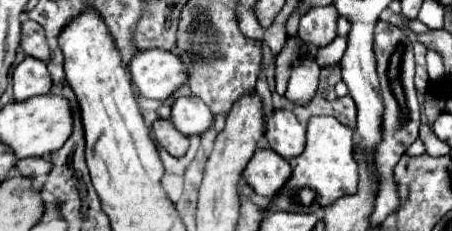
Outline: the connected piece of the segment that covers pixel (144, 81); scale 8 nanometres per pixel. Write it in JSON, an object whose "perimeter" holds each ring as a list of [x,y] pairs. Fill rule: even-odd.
{"perimeter":[[[141,50],[129,62],[131,82],[139,96],[165,100],[187,82],[181,60],[169,50]]]}

